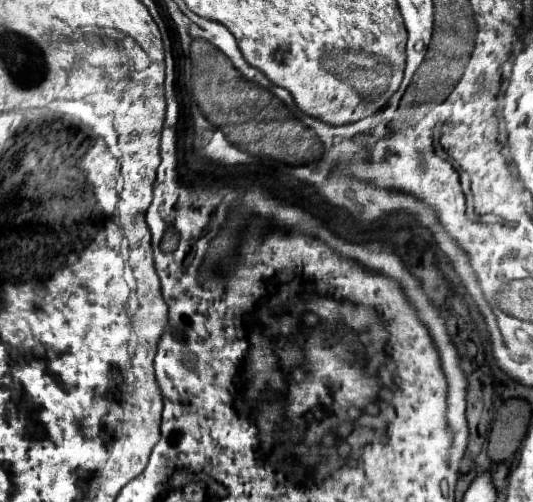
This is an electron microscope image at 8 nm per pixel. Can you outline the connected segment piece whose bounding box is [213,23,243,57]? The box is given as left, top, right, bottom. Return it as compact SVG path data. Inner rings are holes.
M213 23L213 45L219 47L227 57L243 57L237 43L235 43L235 37L225 27L221 27L217 23Z

